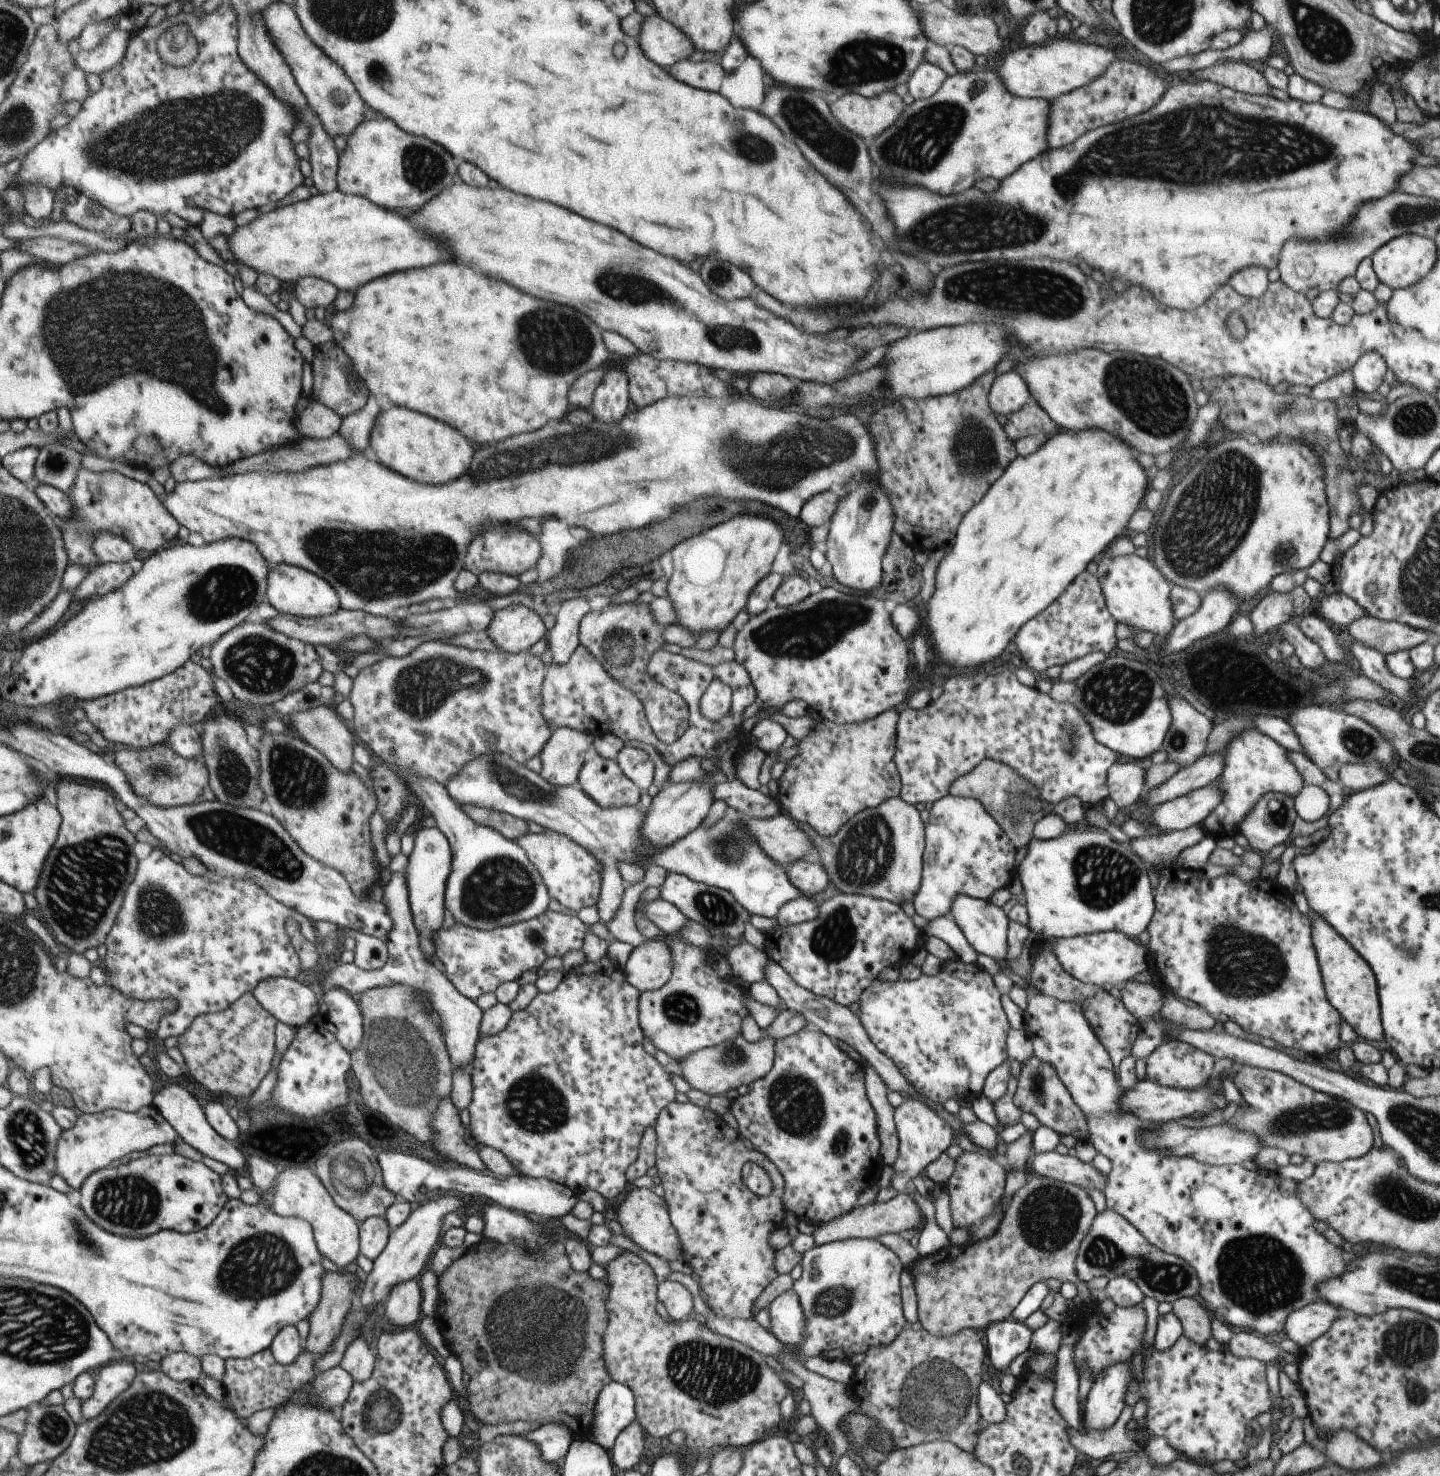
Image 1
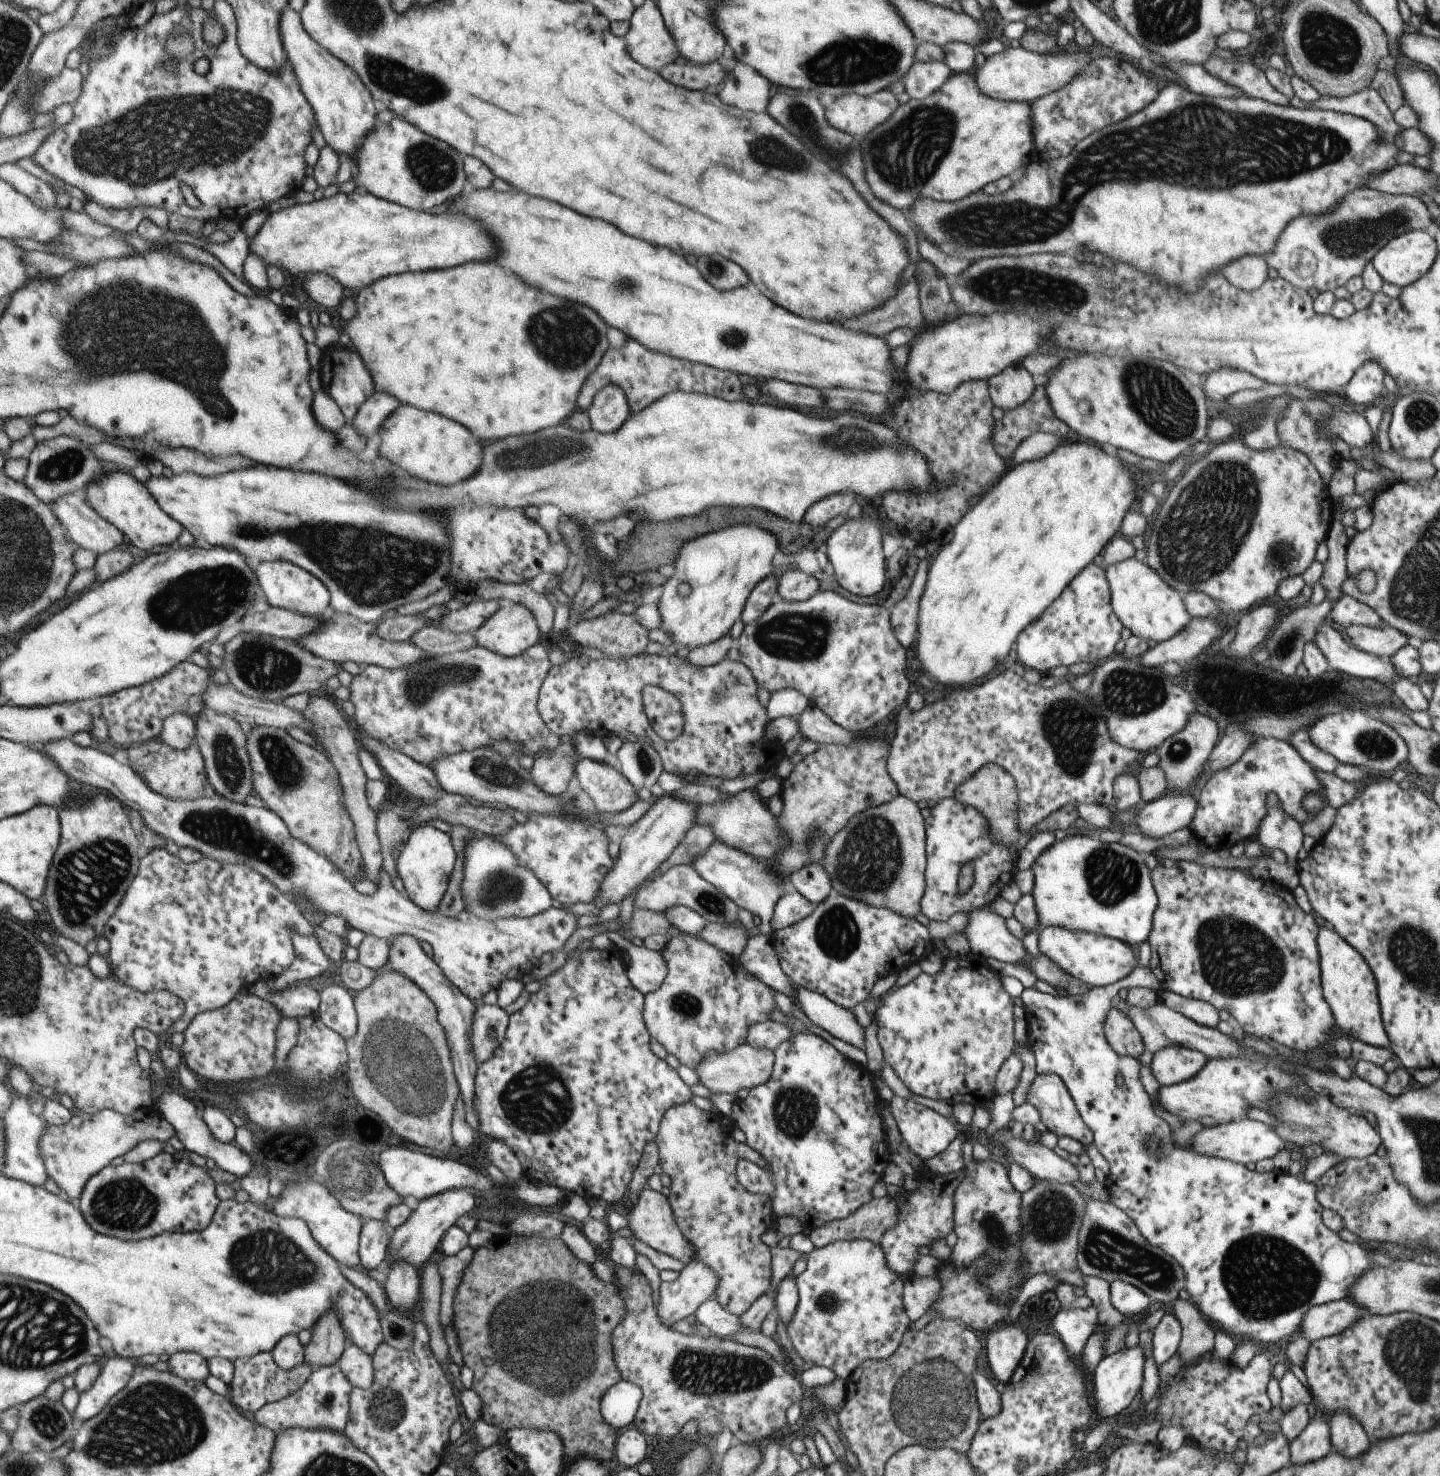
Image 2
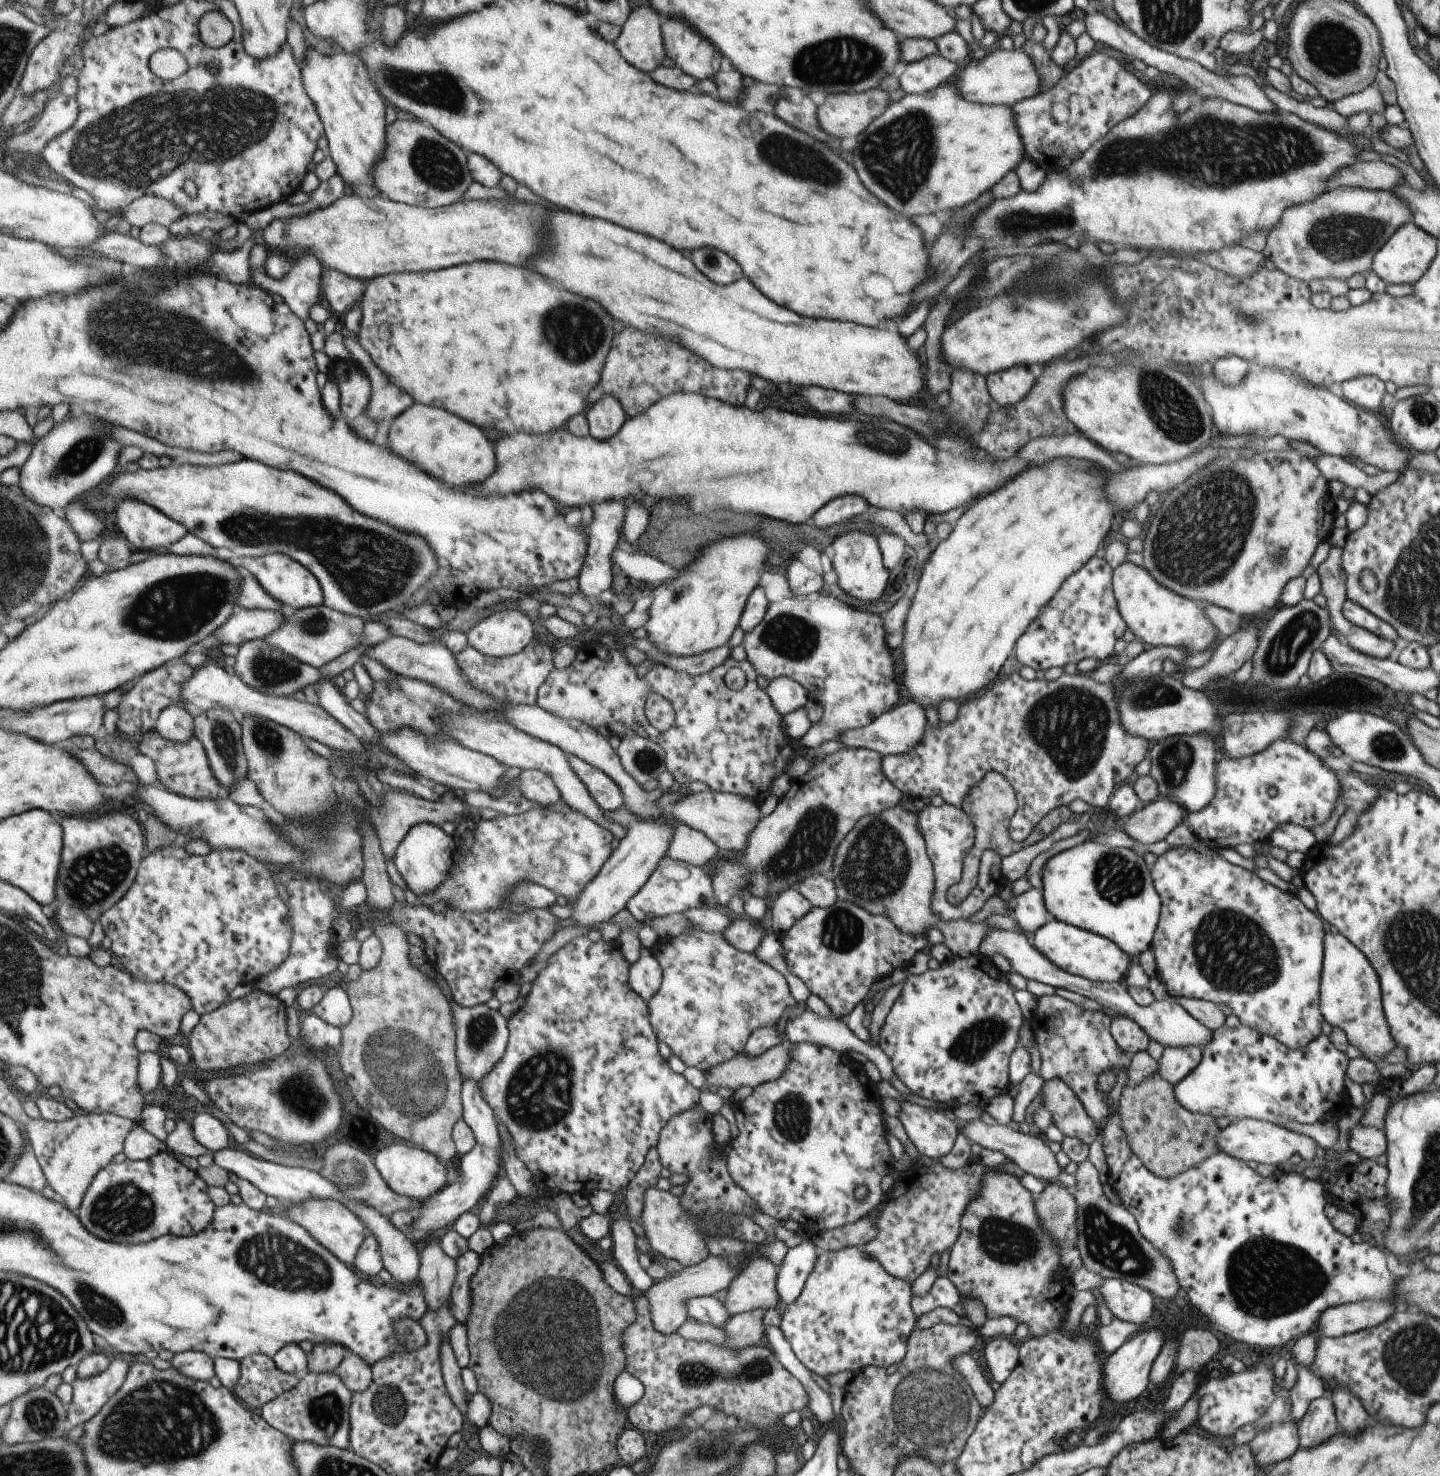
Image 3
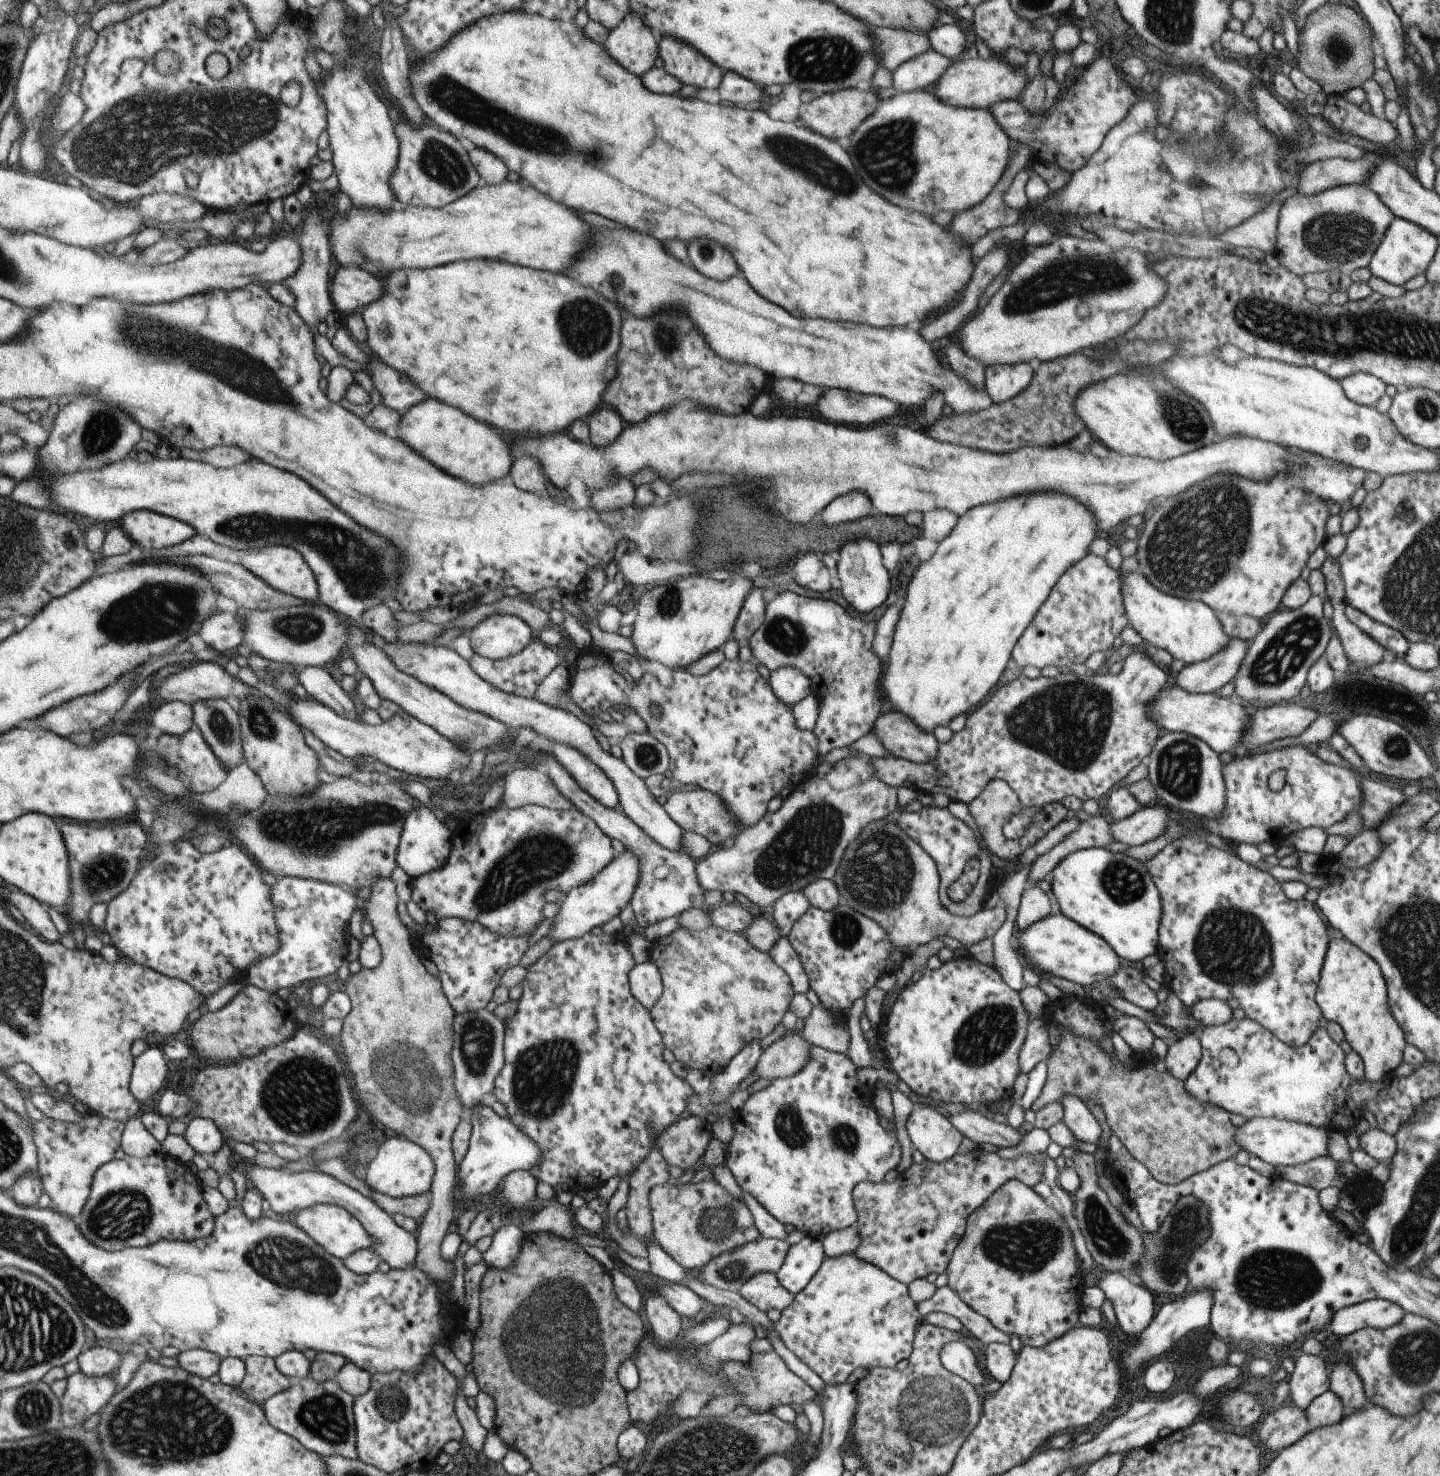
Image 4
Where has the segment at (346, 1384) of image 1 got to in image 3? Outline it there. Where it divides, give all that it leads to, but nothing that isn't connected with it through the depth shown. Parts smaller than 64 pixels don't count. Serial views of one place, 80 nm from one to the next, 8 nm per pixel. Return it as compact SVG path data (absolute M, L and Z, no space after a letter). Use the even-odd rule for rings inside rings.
M332 1371L305 1372L299 1384L278 1396L259 1410L259 1414L277 1430L293 1441L313 1441L318 1445L333 1445L339 1449L348 1448L348 1408L350 1390Z

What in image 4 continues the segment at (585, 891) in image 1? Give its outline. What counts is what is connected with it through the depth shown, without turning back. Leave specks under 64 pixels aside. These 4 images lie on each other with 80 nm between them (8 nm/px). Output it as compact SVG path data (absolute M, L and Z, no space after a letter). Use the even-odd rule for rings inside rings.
M541 805L482 810L481 814L455 824L450 839L452 847L445 862L411 880L410 899L421 910L435 912L437 919L455 917L475 921L488 931L514 937L531 934L543 919L543 891L554 890L564 896L571 889L589 882L615 855L611 839L590 818L575 809L557 810Z

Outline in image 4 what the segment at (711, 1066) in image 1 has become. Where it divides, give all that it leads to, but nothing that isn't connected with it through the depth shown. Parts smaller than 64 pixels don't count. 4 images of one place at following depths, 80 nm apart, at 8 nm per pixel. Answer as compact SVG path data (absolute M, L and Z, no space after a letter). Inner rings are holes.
M797 1035L777 1039L761 1053L750 1072L755 1078L782 1079L797 1072L810 1059L810 1045Z

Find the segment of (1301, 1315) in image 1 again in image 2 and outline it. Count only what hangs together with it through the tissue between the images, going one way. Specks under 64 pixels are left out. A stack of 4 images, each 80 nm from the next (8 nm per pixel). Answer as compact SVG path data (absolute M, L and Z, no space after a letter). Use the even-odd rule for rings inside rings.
M1349 1300L1330 1301L1310 1307L1303 1315L1298 1332L1309 1343L1335 1335L1353 1325L1359 1315L1367 1311L1353 1305Z

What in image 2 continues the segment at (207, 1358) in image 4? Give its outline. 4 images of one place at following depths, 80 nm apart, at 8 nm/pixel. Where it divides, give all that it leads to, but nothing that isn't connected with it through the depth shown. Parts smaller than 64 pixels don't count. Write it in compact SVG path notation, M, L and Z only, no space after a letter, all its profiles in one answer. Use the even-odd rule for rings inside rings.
M195 1352L172 1354L167 1361L167 1371L181 1376L183 1380L203 1382L211 1375L210 1360Z

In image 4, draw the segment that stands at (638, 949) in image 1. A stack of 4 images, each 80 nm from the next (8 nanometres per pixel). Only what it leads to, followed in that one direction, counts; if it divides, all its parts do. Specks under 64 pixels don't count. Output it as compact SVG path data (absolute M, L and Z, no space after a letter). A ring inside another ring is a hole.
M649 960L635 963L628 972L628 987L631 994L649 1011L662 991L657 967Z

